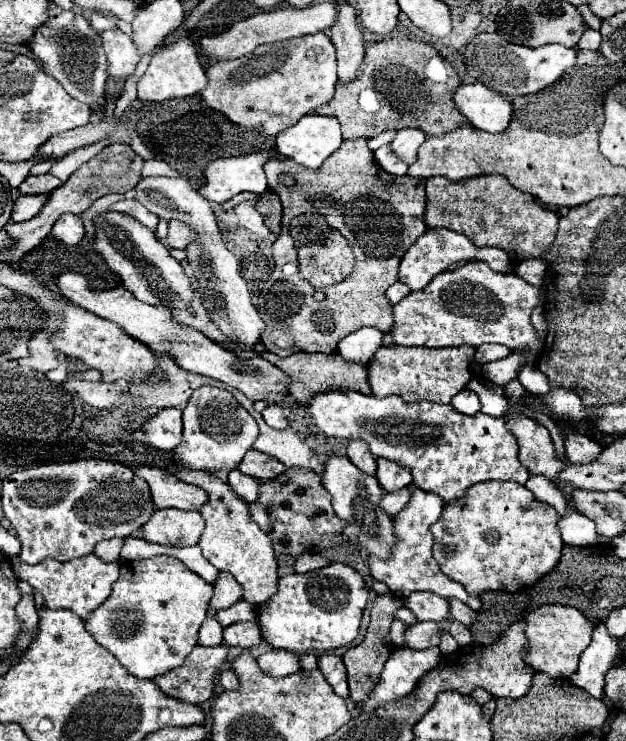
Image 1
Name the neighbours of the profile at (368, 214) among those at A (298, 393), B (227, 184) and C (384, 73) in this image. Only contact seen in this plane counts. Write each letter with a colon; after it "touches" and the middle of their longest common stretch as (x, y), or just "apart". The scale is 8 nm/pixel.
A: touches (299, 351)
B: touches (265, 173)
C: touches (356, 138)

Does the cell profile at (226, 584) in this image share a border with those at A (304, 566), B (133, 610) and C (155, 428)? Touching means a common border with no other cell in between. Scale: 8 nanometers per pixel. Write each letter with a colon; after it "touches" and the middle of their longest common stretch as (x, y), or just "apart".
A: apart
B: touches (210, 598)
C: apart

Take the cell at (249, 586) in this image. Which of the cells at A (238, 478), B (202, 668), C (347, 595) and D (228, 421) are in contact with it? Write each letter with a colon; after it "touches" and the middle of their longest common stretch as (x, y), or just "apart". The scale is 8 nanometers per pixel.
A: touches (235, 493)
B: apart
C: touches (271, 595)
D: touches (194, 469)

